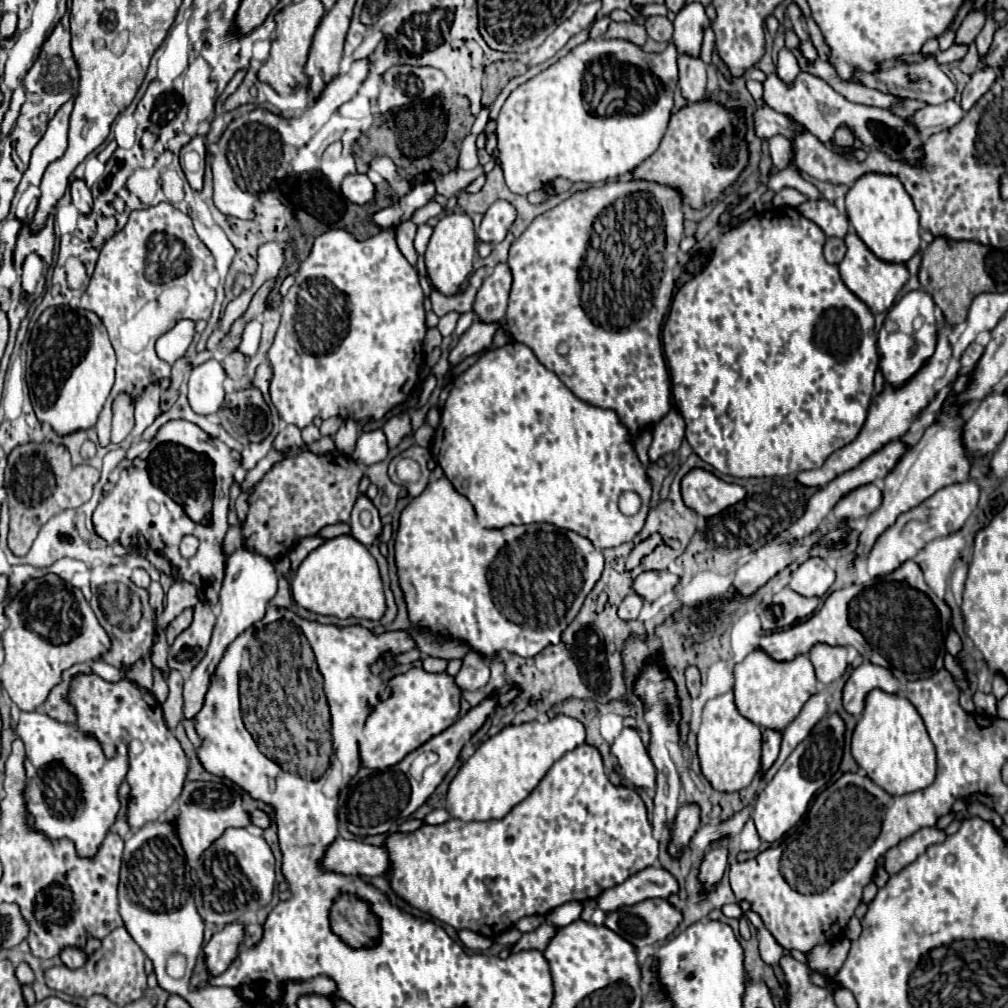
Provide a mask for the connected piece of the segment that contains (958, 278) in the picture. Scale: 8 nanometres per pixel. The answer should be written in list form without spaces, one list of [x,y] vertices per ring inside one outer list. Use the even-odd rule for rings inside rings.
[[[935,238],[929,248],[922,252],[919,268],[921,288],[935,300],[941,308],[943,318],[949,326],[957,326],[965,322],[971,300],[983,292],[995,292],[995,284],[985,270],[987,248],[977,242],[949,242],[947,238]],[[937,292],[937,296],[935,296]]]

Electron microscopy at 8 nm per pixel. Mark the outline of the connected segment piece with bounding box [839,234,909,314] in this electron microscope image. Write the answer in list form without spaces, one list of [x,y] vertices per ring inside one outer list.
[[[847,234],[845,236],[845,246],[847,246],[847,254],[843,258],[843,262],[839,264],[839,272],[841,272],[841,280],[845,282],[845,286],[867,304],[867,308],[873,314],[881,314],[887,312],[893,302],[897,292],[903,288],[903,284],[909,278],[909,272],[905,268],[905,264],[889,264],[883,262],[879,258],[875,258],[875,254],[863,244],[863,240],[857,234]]]

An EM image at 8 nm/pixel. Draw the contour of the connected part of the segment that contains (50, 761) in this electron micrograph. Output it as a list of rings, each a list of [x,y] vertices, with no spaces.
[[[21,712],[17,724],[17,736],[25,742],[25,774],[27,774],[27,820],[31,822],[33,832],[41,832],[47,840],[67,838],[75,844],[79,858],[95,858],[109,828],[115,824],[121,802],[119,802],[119,786],[125,782],[129,772],[129,756],[127,746],[117,744],[117,752],[113,758],[103,754],[99,740],[91,734],[81,732],[75,724],[59,722],[45,712]]]

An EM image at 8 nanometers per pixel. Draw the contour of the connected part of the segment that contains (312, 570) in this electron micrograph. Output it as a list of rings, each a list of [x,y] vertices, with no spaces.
[[[351,536],[327,540],[315,548],[297,568],[291,582],[293,600],[321,616],[337,616],[341,620],[355,616],[363,620],[381,620],[387,612],[383,580],[369,550]]]

